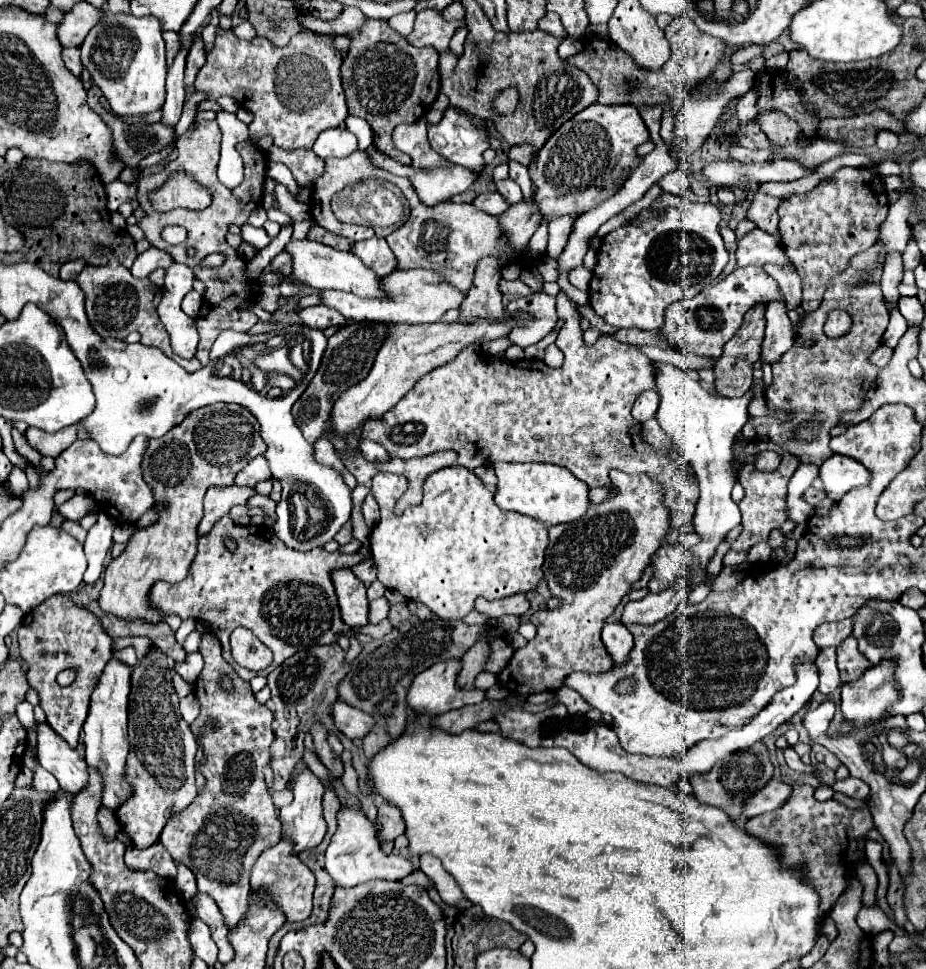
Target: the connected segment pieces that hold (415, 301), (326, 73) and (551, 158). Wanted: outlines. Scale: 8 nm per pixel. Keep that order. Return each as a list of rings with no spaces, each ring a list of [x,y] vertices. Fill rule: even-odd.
[[[397,270],[385,278],[389,282],[389,294],[393,294],[393,302],[377,302],[369,298],[357,298],[355,294],[341,294],[337,290],[325,290],[323,302],[331,308],[339,310],[351,322],[385,322],[385,324],[423,324],[423,322],[439,322],[439,318],[447,310],[457,310],[465,298],[455,286],[451,286],[443,274],[435,270]]]
[[[217,28],[215,44],[207,54],[207,64],[197,74],[195,88],[209,90],[213,100],[231,96],[239,106],[249,110],[253,114],[253,122],[249,124],[251,138],[269,134],[279,148],[311,148],[319,132],[345,124],[347,104],[341,88],[341,62],[343,52],[333,46],[331,34],[301,32],[287,46],[279,48],[267,38],[245,42],[233,30]]]
[[[593,104],[575,114],[549,138],[549,142],[541,148],[537,162],[529,166],[543,216],[553,220],[571,212],[583,214],[601,204],[605,198],[611,198],[617,192],[615,184],[621,170],[635,168],[635,164],[641,162],[635,148],[647,140],[649,130],[633,104]]]

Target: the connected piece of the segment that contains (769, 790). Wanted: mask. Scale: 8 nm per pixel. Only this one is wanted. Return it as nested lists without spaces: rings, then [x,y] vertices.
[[[769,780],[761,790],[757,790],[753,796],[749,796],[745,800],[743,816],[753,818],[757,814],[777,810],[781,804],[785,804],[789,794],[791,794],[791,786],[789,784],[777,782],[777,780]]]

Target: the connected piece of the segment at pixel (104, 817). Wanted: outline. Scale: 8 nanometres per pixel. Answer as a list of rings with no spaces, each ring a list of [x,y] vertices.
[[[101,806],[99,814],[97,814],[97,820],[99,820],[99,826],[101,826],[103,834],[105,834],[109,840],[115,840],[115,834],[117,834],[117,830],[121,830],[121,826],[119,826],[119,822],[115,820],[113,812],[111,812],[111,810],[105,810],[105,808]]]

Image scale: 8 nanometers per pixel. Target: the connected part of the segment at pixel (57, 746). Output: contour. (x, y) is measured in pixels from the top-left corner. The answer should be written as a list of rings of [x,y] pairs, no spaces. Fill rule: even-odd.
[[[39,724],[39,748],[37,748],[39,764],[49,770],[63,792],[79,794],[87,786],[87,764],[85,758],[77,754],[77,750],[69,748],[63,738],[57,738],[49,724]]]

